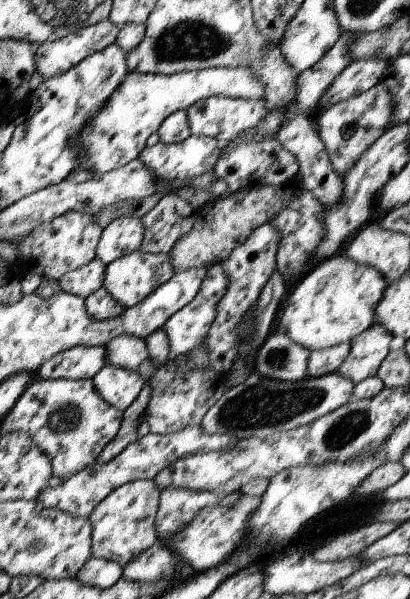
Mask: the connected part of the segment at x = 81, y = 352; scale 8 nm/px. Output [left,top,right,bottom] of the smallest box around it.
[35,345,107,379]

